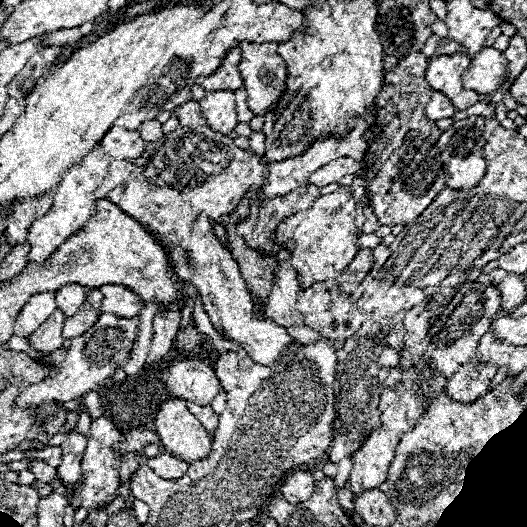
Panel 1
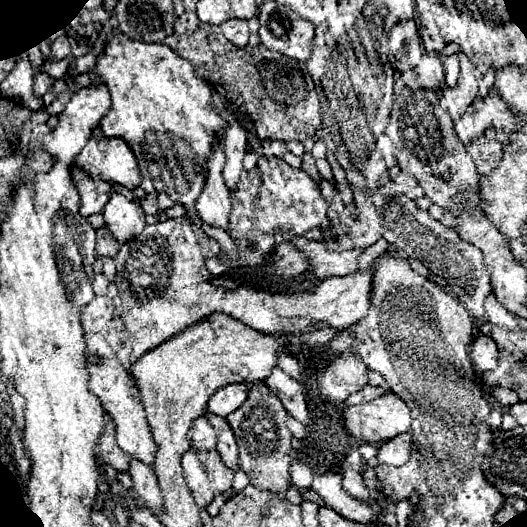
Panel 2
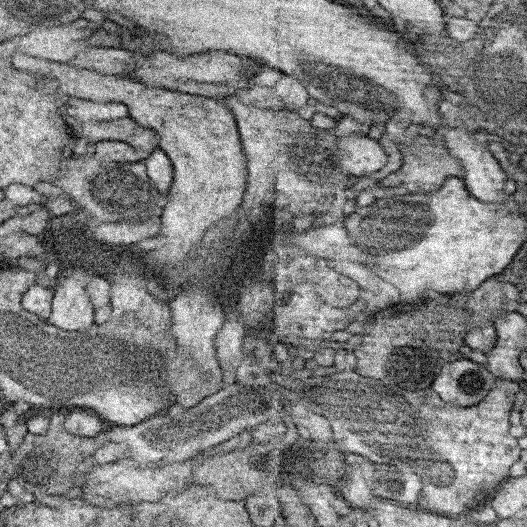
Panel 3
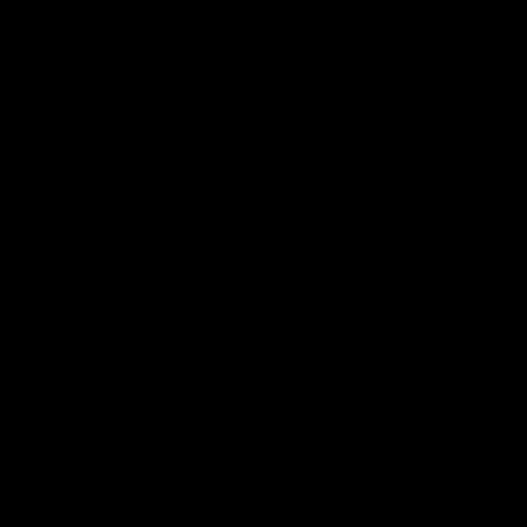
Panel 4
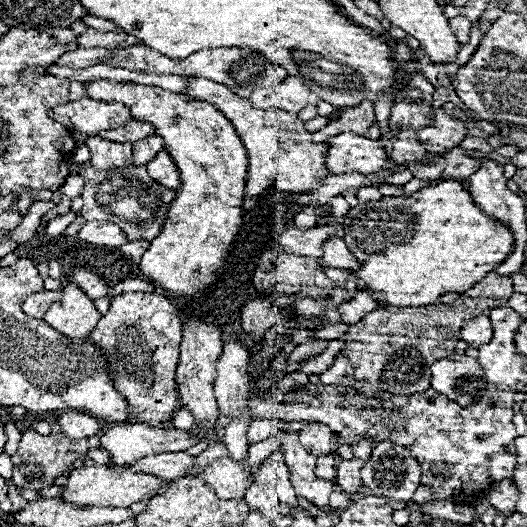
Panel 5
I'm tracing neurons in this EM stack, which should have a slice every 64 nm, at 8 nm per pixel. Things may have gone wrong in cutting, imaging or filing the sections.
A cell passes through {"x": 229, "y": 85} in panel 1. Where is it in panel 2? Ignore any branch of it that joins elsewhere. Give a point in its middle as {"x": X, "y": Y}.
{"x": 94, "y": 194}

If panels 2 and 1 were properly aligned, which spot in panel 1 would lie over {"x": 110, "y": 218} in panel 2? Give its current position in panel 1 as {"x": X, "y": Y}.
{"x": 210, "y": 102}

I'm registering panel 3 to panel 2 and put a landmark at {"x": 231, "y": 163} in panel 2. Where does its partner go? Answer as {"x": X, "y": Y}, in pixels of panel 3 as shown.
{"x": 368, "y": 279}

